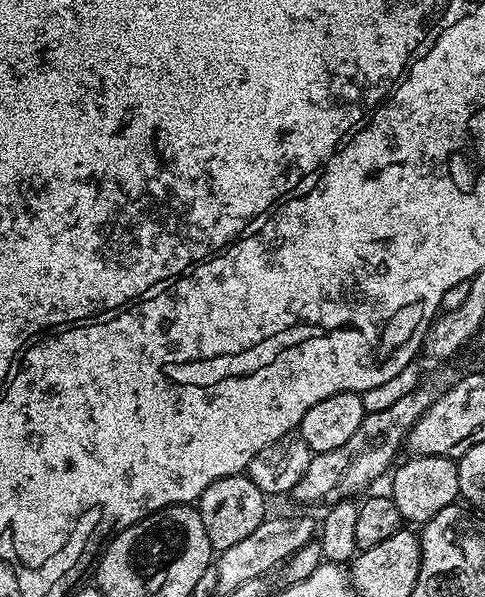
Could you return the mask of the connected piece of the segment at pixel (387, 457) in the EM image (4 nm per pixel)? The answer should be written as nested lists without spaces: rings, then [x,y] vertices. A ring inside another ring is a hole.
[[[436,373],[417,389],[402,394],[389,409],[380,409],[377,413],[365,412],[362,427],[358,427],[358,431],[354,431],[354,435],[350,435],[342,447],[334,447],[334,451],[313,453],[310,467],[306,467],[306,475],[302,475],[302,479],[298,479],[292,488],[291,500],[301,501],[304,505],[312,505],[317,501],[320,507],[327,507],[338,501],[355,498],[355,493],[363,494],[367,485],[374,484],[384,472],[387,474],[393,468],[397,460],[396,452],[402,449],[414,423],[436,402],[449,381],[446,374]]]

